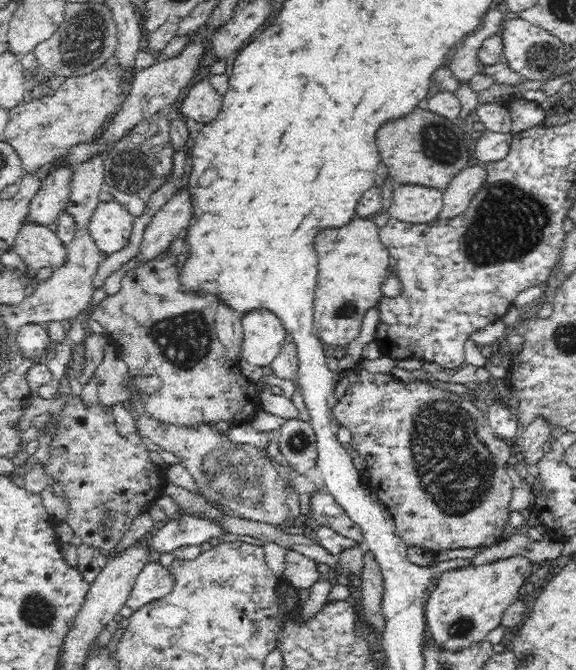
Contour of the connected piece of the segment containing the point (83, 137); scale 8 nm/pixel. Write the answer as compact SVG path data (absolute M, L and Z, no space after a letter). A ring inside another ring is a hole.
M109 61L102 69L80 77L69 77L52 96L32 99L26 104L18 104L9 108L10 125L6 127L3 143L11 146L18 155L23 175L34 176L36 172L46 169L56 158L63 156L71 147L86 143L93 132L103 123L103 120L118 110L119 102L124 102L124 96L119 96L121 88L118 83L118 67Z

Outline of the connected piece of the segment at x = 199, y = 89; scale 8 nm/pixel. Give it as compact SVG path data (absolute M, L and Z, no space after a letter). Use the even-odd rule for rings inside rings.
M206 78L196 82L186 94L180 104L180 115L193 118L203 124L208 122L221 109L222 95L220 95Z

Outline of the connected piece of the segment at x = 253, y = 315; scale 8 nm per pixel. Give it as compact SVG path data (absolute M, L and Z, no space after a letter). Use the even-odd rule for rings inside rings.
M250 312L241 319L241 325L244 331L244 359L252 366L268 368L274 358L278 356L280 349L286 342L287 330L282 323L270 312Z

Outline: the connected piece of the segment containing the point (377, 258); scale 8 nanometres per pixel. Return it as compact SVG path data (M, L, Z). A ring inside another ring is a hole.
M355 219L346 230L326 230L316 242L318 284L314 288L313 332L324 344L346 346L358 340L366 312L382 296L390 256L380 242L379 229L372 220Z

